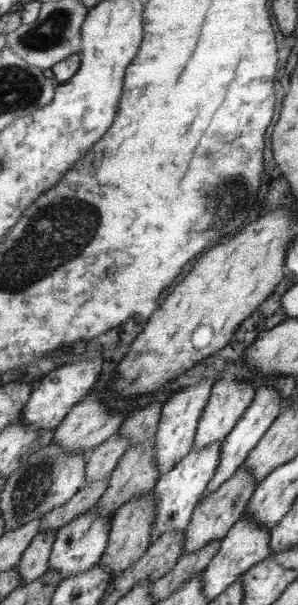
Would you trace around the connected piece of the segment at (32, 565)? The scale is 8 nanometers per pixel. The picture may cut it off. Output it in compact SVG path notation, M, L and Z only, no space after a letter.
M47 529L44 533L38 533L28 548L25 549L17 572L20 574L21 584L32 583L42 577L49 570L49 557L51 547L55 542L56 529Z

